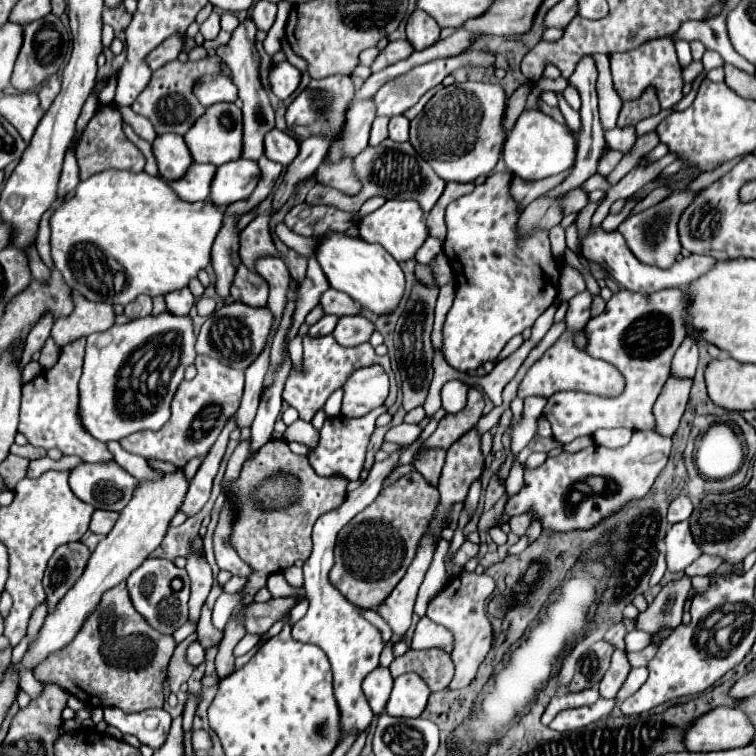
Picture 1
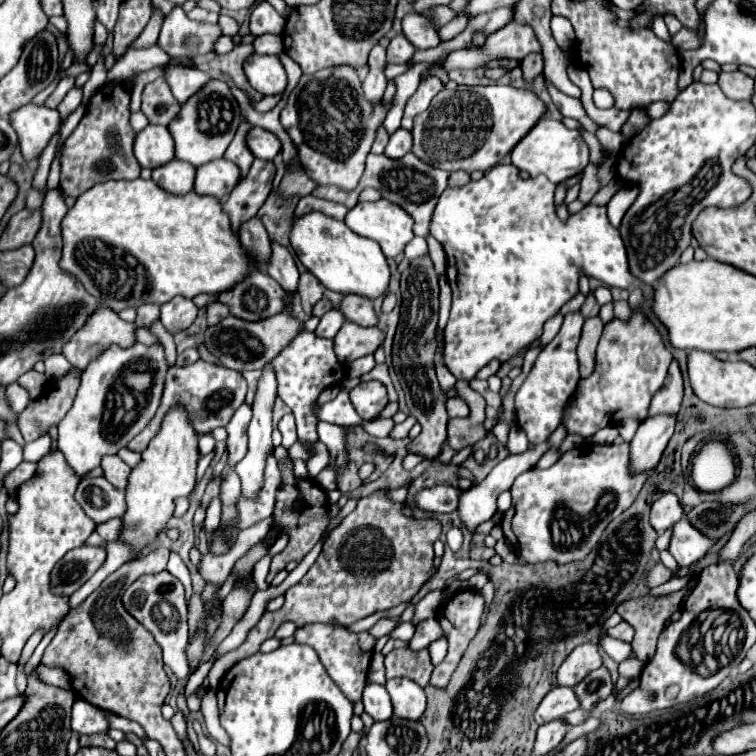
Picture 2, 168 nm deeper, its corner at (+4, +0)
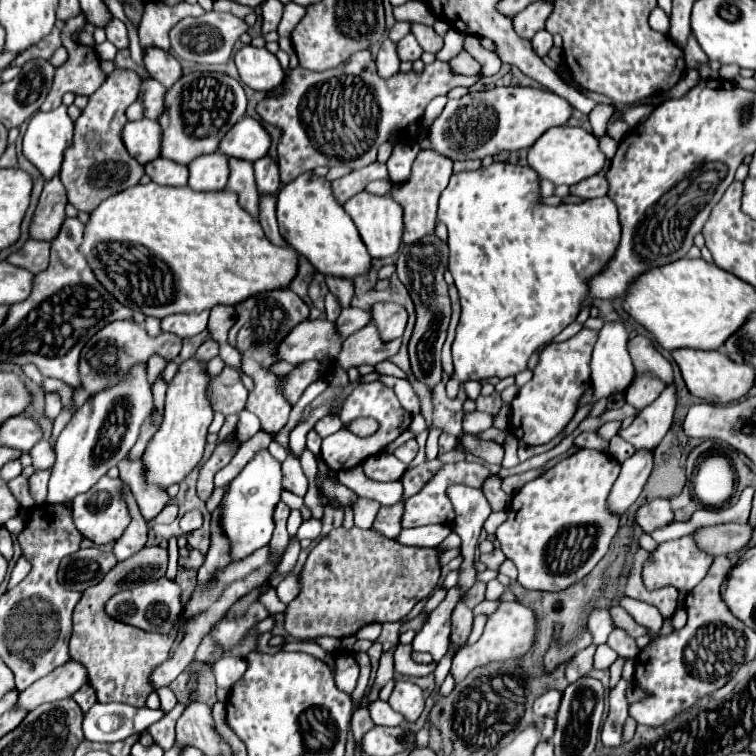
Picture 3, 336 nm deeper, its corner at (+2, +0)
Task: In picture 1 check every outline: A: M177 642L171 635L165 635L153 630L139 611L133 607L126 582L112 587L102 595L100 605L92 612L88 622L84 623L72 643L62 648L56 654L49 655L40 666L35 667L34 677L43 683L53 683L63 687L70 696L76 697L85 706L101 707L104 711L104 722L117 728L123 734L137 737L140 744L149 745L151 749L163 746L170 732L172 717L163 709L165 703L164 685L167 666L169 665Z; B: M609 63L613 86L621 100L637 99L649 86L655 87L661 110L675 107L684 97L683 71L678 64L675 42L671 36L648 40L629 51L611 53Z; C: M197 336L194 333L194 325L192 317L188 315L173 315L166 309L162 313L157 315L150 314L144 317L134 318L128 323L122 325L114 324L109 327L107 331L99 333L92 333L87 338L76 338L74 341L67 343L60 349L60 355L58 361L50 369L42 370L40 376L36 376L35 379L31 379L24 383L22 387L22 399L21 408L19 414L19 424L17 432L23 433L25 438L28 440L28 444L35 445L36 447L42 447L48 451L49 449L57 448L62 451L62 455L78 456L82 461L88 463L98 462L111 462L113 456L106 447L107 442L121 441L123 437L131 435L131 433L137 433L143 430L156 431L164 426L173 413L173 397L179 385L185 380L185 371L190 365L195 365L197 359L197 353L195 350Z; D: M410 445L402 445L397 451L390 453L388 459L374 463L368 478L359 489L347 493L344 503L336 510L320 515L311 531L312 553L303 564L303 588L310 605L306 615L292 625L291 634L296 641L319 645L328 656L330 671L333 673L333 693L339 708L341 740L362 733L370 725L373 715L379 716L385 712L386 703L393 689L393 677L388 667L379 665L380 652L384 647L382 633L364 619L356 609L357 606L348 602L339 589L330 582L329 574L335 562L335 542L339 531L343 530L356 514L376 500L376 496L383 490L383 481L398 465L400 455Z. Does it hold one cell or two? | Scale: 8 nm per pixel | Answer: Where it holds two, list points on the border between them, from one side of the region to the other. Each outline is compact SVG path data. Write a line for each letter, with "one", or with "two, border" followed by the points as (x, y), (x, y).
A: two, border (103, 708), (105, 706), (116, 706), (125, 712), (138, 712), (151, 707), (161, 708)
B: one
C: two, border (87, 338), (78, 382), (77, 413), (80, 424), (93, 437), (105, 443)
D: two, border (379, 665), (362, 680), (360, 685), (367, 703), (375, 714)

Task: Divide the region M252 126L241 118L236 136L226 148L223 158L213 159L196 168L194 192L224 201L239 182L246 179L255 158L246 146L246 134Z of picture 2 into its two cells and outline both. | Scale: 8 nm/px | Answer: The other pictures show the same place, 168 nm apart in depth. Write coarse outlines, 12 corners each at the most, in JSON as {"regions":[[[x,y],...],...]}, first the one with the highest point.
{"regions":[[[241,118],[223,155],[240,168],[239,182],[246,179],[255,158],[246,146],[252,126]],[[224,158],[196,168],[194,192],[224,201],[240,168]]]}

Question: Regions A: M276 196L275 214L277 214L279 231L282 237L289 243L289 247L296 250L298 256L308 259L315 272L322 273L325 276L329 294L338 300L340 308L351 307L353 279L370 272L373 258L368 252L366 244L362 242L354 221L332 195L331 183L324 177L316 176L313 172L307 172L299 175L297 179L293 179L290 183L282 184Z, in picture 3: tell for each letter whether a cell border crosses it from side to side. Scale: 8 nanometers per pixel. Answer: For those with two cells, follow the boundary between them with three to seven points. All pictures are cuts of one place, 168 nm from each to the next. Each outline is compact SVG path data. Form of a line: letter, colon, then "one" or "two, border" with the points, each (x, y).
A: two, border (325, 276), (330, 275), (332, 277), (352, 280)

